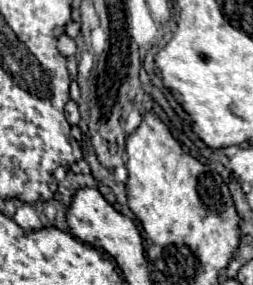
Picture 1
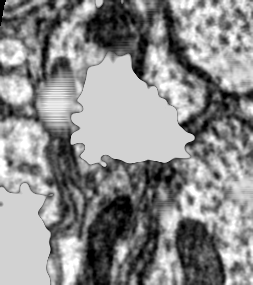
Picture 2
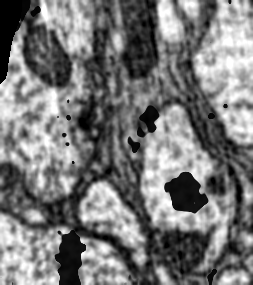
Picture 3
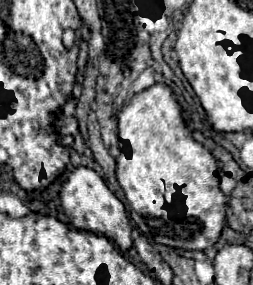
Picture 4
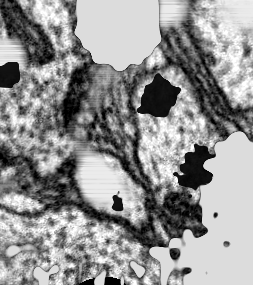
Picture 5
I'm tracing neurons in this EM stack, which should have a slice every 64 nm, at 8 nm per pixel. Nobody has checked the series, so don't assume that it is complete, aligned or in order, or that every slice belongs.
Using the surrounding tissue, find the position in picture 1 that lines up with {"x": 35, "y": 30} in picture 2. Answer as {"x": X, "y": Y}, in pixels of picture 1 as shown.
{"x": 248, "y": 227}

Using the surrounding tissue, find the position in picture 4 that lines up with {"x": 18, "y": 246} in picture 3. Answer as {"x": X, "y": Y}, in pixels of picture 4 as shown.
{"x": 7, "y": 242}

